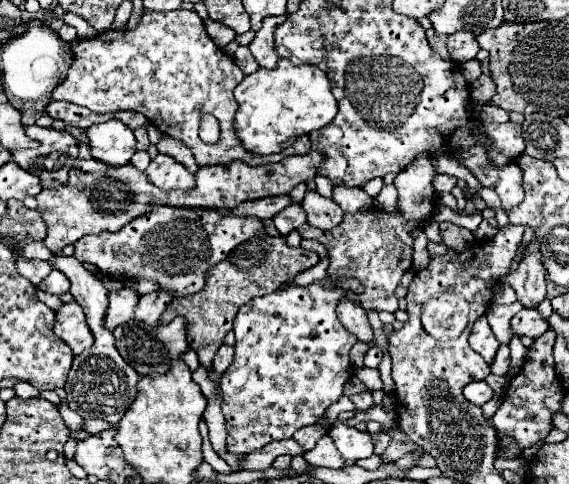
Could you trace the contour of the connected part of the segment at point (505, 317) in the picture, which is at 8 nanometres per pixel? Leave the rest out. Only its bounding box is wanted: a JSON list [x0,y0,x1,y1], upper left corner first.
[486,303,520,343]

